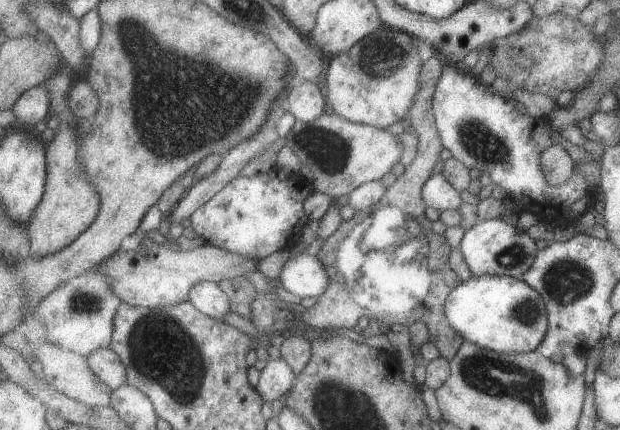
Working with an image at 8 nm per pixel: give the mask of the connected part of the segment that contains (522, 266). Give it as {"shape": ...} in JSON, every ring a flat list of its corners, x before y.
{"shape":[[501,218,478,221,466,230,460,249,473,276,507,276,517,279,529,271,537,251,535,242,525,230]]}

